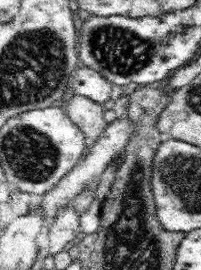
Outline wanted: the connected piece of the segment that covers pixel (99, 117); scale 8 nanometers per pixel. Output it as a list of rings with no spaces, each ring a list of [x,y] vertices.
[[[73,93],[68,96],[68,105],[66,112],[70,116],[70,119],[80,126],[80,130],[84,132],[84,142],[86,142],[86,148],[84,153],[81,154],[80,159],[87,154],[87,149],[96,143],[96,140],[103,133],[107,126],[106,120],[104,120],[102,104],[96,102],[96,100],[88,99],[88,97]]]

